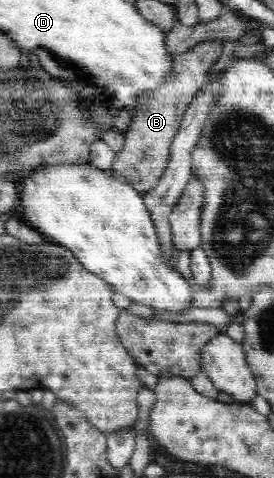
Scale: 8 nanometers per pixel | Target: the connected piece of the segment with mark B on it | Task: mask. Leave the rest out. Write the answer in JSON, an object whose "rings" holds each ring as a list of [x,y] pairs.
{"rings":[[[223,39],[202,40],[201,43],[187,49],[185,53],[175,55],[173,57],[173,75],[169,75],[169,79],[161,87],[157,87],[157,89],[153,89],[147,95],[141,95],[137,99],[137,107],[133,107],[133,119],[130,120],[129,131],[125,131],[125,143],[121,145],[121,151],[116,155],[111,172],[113,172],[113,176],[121,177],[129,183],[139,195],[145,195],[153,190],[153,187],[157,186],[159,178],[163,176],[165,169],[168,169],[171,143],[173,143],[173,139],[179,131],[179,125],[183,121],[185,110],[193,101],[196,93],[204,86],[207,72],[219,59],[221,47],[224,43],[225,40]]]}

